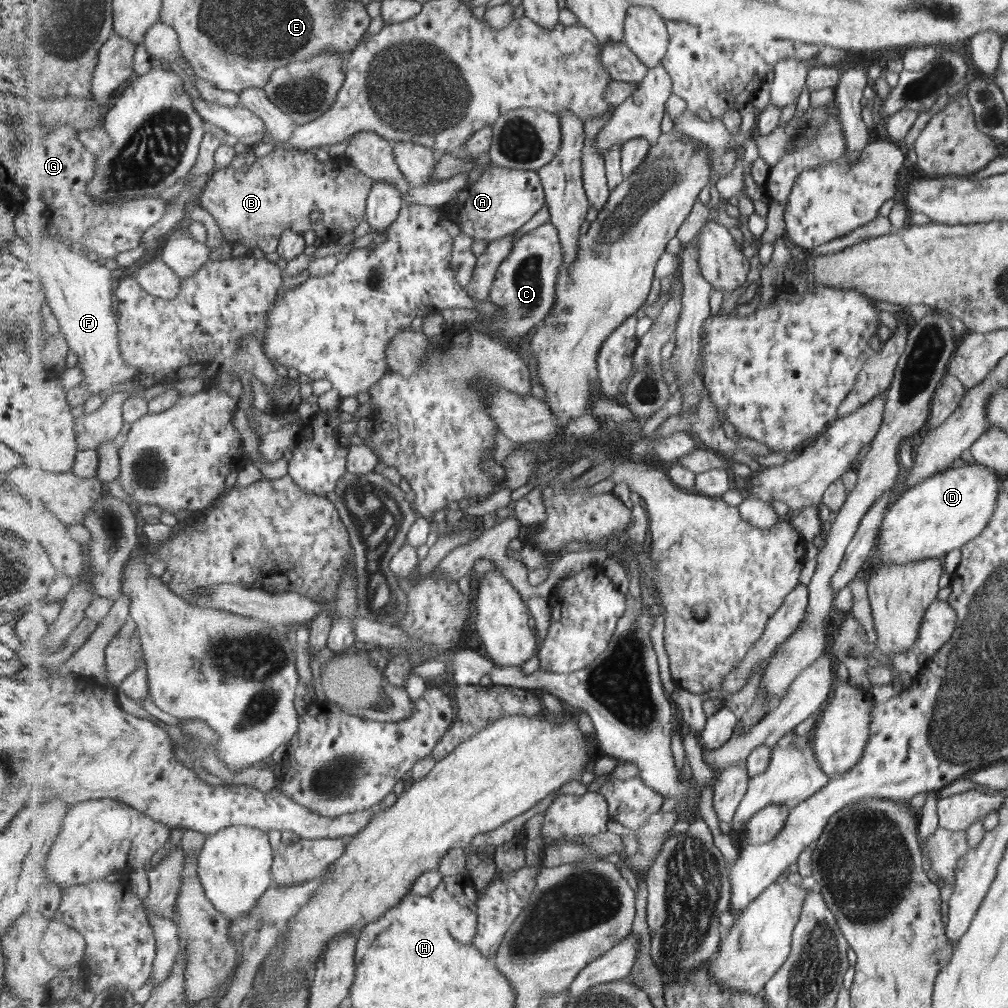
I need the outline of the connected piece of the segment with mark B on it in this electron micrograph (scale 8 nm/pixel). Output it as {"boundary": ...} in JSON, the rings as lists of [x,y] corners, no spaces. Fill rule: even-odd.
{"boundary":[[[278,144],[276,149],[263,158],[255,157],[246,172],[229,164],[227,168],[213,171],[207,185],[201,194],[200,201],[221,227],[225,240],[247,246],[248,250],[259,248],[265,254],[277,254],[281,237],[288,228],[297,233],[307,230],[315,231],[318,237],[341,236],[345,232],[355,230],[365,220],[368,196],[372,192],[375,181],[356,166],[353,166],[348,156],[321,162],[316,150],[294,150],[287,145]],[[313,212],[321,215],[316,221],[311,220]]]}

